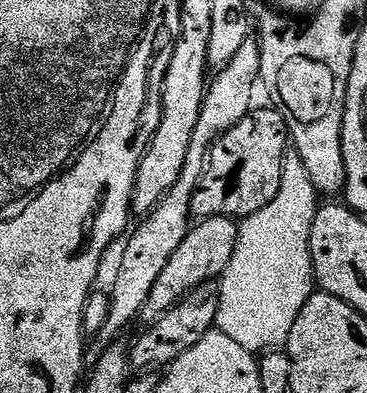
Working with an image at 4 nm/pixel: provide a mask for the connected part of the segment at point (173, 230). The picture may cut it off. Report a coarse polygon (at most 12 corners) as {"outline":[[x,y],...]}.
{"outline":[[260,46],[215,73],[178,182],[127,237],[94,366],[143,311],[191,228],[216,141],[253,109]]}

